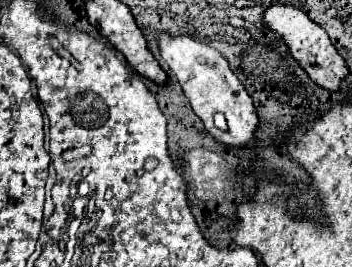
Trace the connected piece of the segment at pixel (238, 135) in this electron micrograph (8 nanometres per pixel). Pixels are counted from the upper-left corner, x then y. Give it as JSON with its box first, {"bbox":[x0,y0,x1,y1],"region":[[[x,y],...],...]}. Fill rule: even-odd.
{"bbox":[142,28,258,146],"region":[[[142,28],[146,40],[156,40],[158,48],[160,48],[160,56],[162,60],[170,66],[172,74],[178,78],[182,92],[186,94],[192,110],[196,112],[196,116],[204,122],[206,130],[224,144],[232,144],[232,146],[248,146],[254,140],[254,132],[258,126],[258,116],[252,104],[252,98],[246,94],[242,82],[238,80],[238,76],[232,72],[228,60],[214,48],[210,48],[208,44],[192,38],[192,36],[172,36],[168,32],[148,32],[146,28]],[[214,112],[224,112],[226,122],[228,122],[228,130],[218,130],[214,126]]]}

